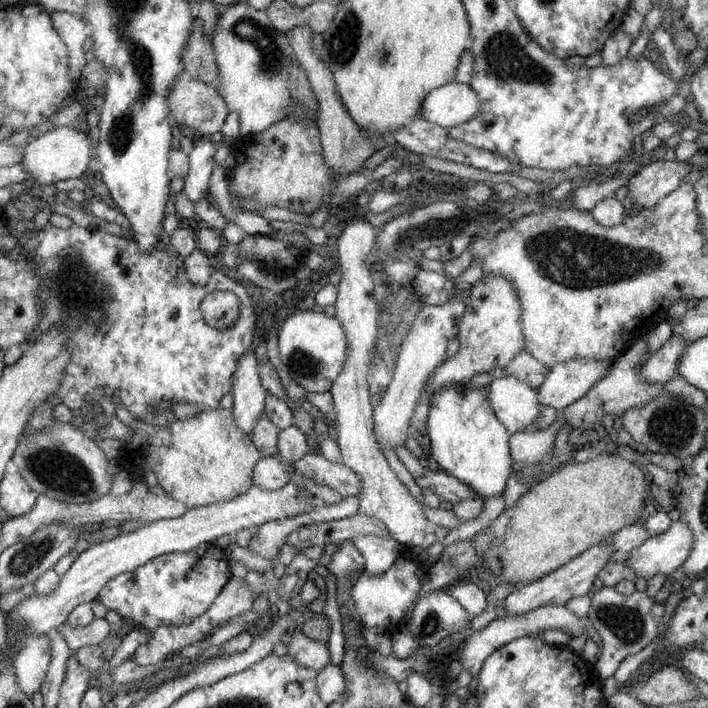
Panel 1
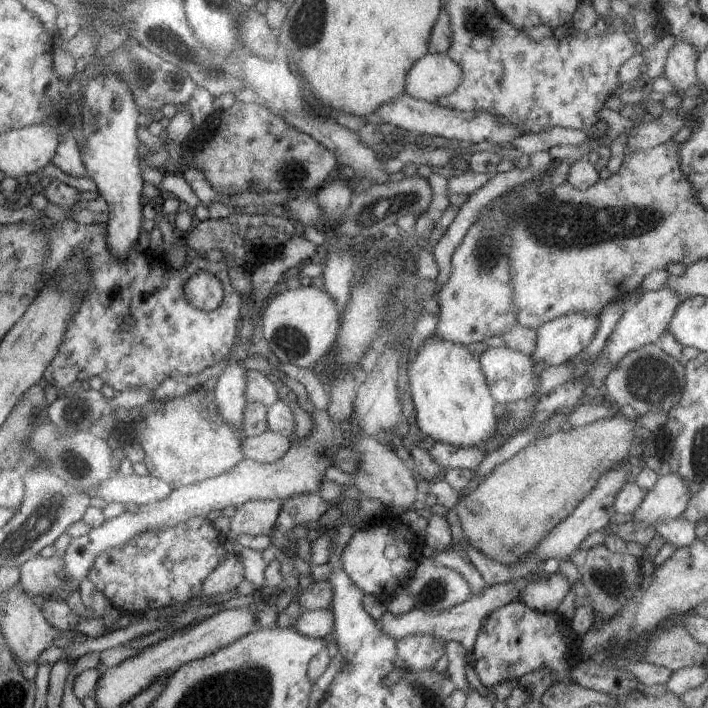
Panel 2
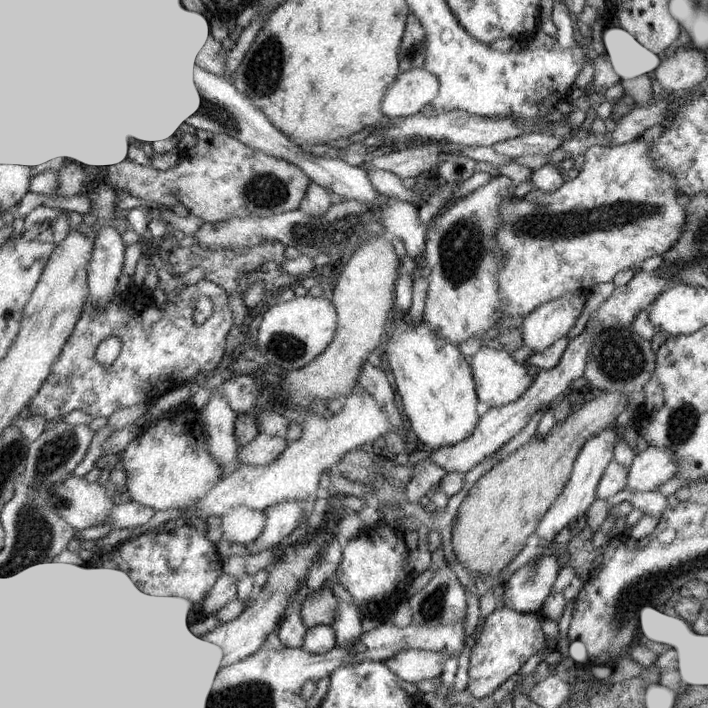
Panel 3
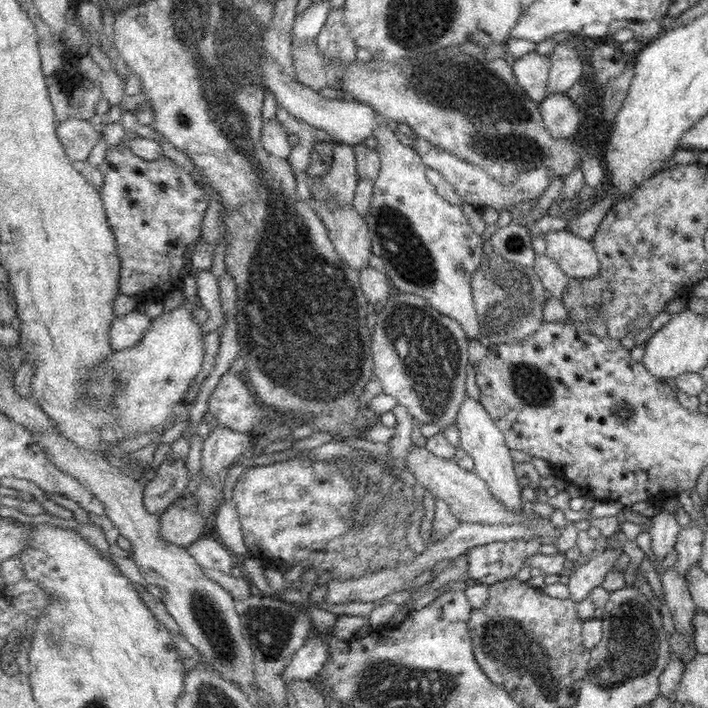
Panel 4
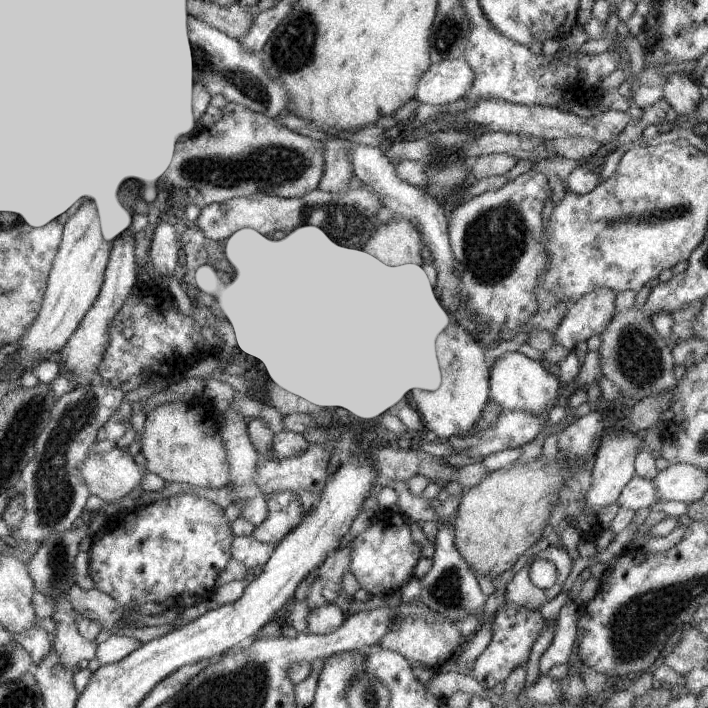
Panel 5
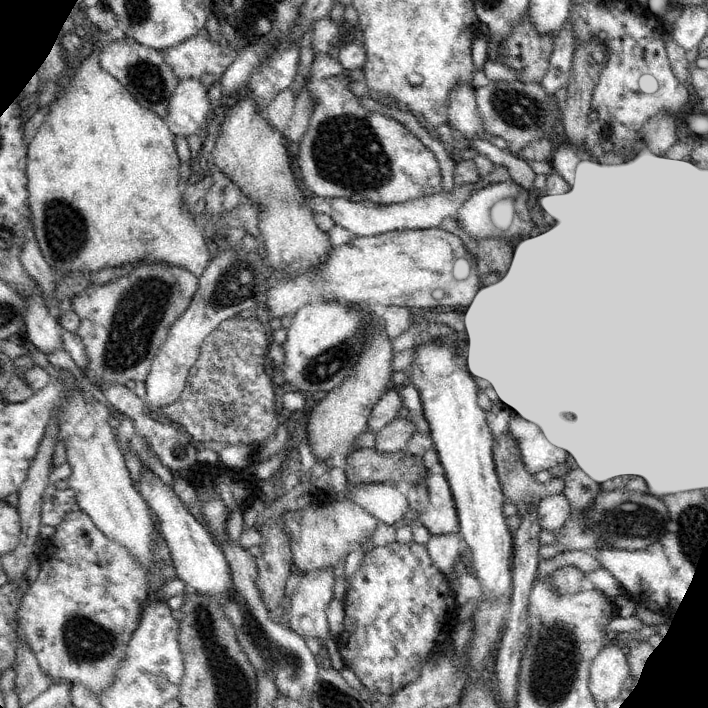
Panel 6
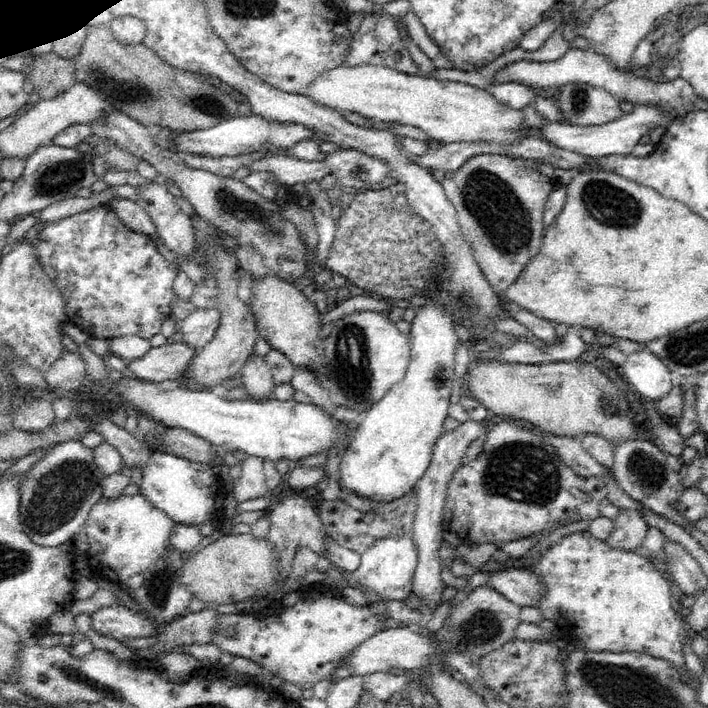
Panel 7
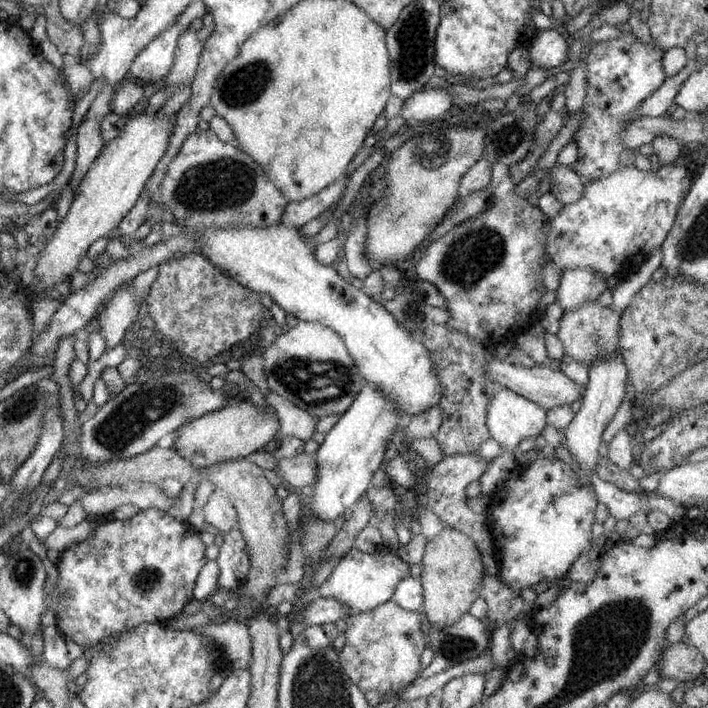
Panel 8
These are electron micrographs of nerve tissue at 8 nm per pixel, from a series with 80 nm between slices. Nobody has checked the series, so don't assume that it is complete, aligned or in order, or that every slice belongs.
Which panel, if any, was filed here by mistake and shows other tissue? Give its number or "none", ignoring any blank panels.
4

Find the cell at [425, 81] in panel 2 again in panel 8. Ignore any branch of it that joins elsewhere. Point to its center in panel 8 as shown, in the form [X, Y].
[422, 108]

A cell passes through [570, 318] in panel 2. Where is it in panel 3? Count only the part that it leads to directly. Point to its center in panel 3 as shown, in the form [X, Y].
[543, 327]

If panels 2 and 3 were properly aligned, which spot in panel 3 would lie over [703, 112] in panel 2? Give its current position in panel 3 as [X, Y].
[661, 112]

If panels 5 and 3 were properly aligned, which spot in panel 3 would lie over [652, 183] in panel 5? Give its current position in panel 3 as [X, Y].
[617, 183]

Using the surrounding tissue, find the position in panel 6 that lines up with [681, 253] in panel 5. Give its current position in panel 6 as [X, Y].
[474, 20]

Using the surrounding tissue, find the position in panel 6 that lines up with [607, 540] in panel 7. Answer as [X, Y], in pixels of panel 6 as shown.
[361, 46]

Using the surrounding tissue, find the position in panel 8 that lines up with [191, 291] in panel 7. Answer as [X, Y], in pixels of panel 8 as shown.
[180, 502]

